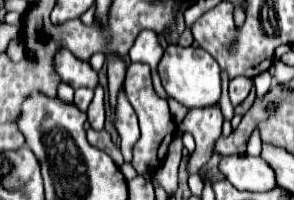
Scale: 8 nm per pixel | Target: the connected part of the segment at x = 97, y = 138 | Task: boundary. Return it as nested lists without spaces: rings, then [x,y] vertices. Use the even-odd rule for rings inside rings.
[[[87,129],[87,139],[89,139],[89,143],[93,145],[93,147],[97,147],[97,149],[101,149],[101,151],[105,151],[117,165],[121,165],[123,163],[123,155],[121,155],[121,151],[119,151],[119,147],[113,143],[113,139],[111,139],[111,135],[103,129],[103,131],[95,131],[95,129]]]

